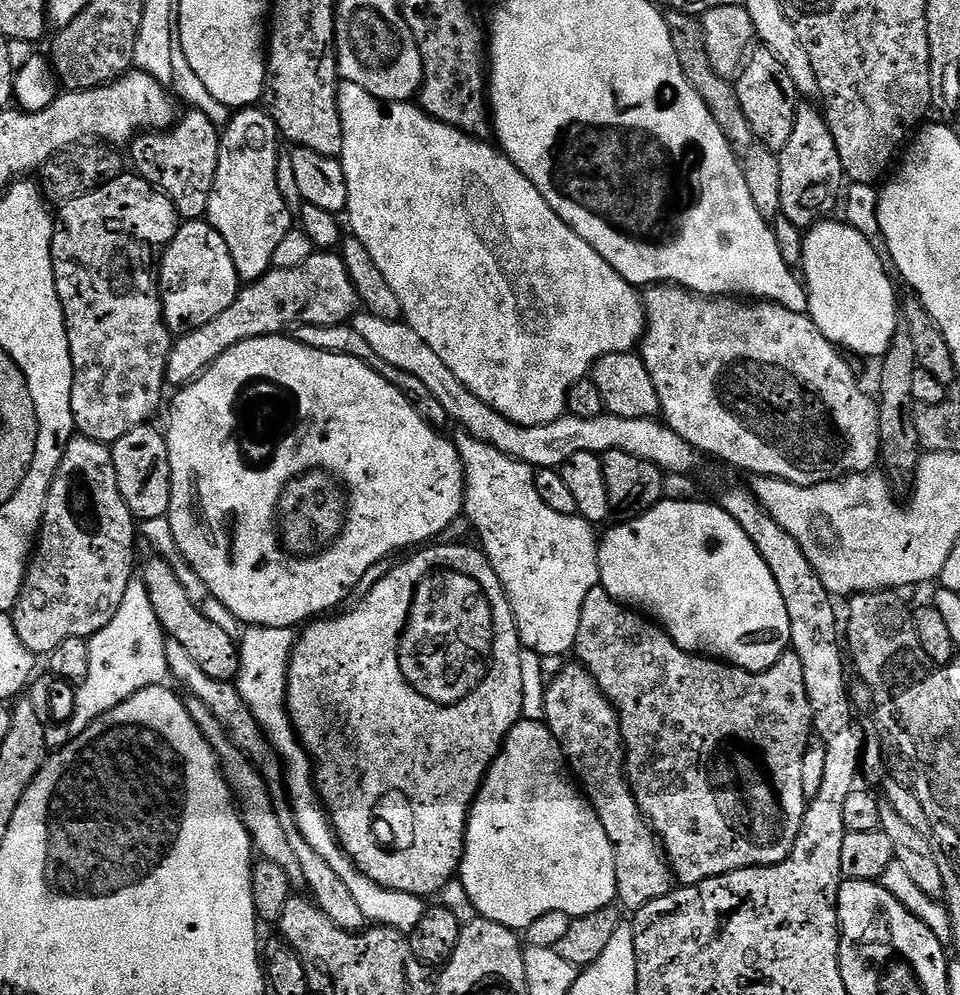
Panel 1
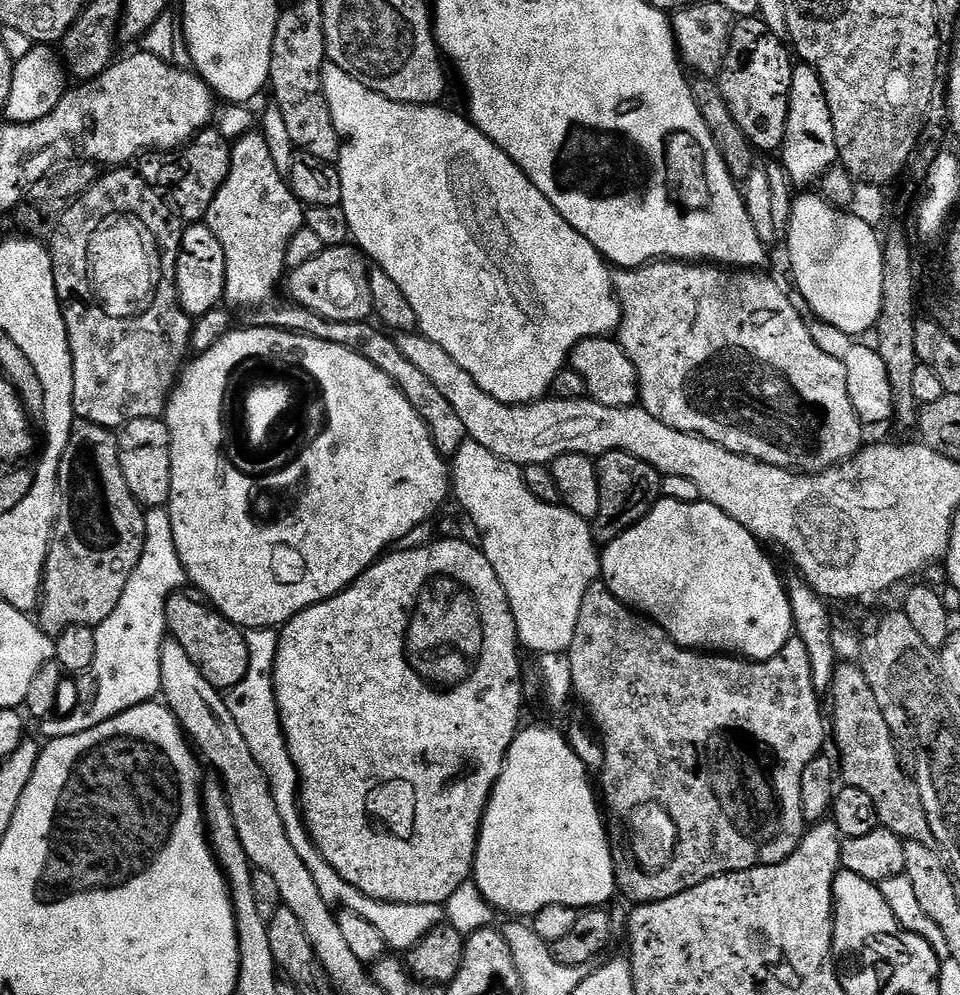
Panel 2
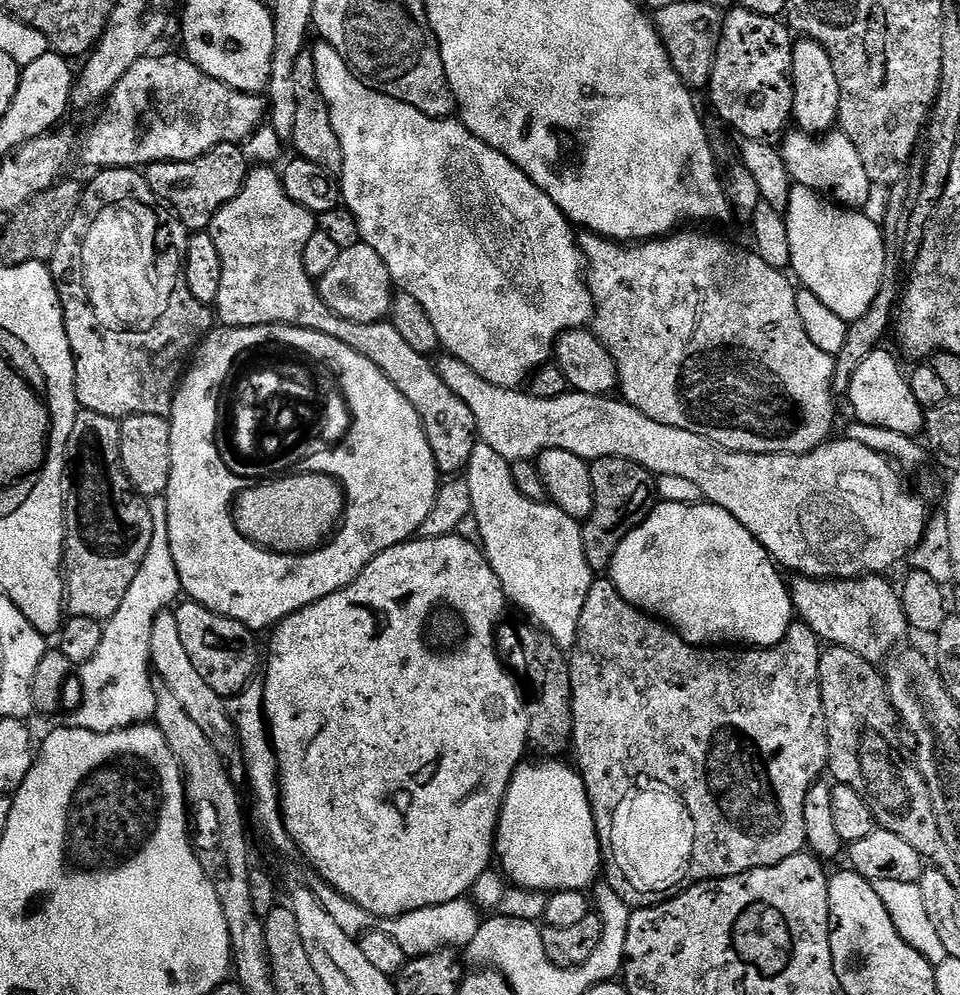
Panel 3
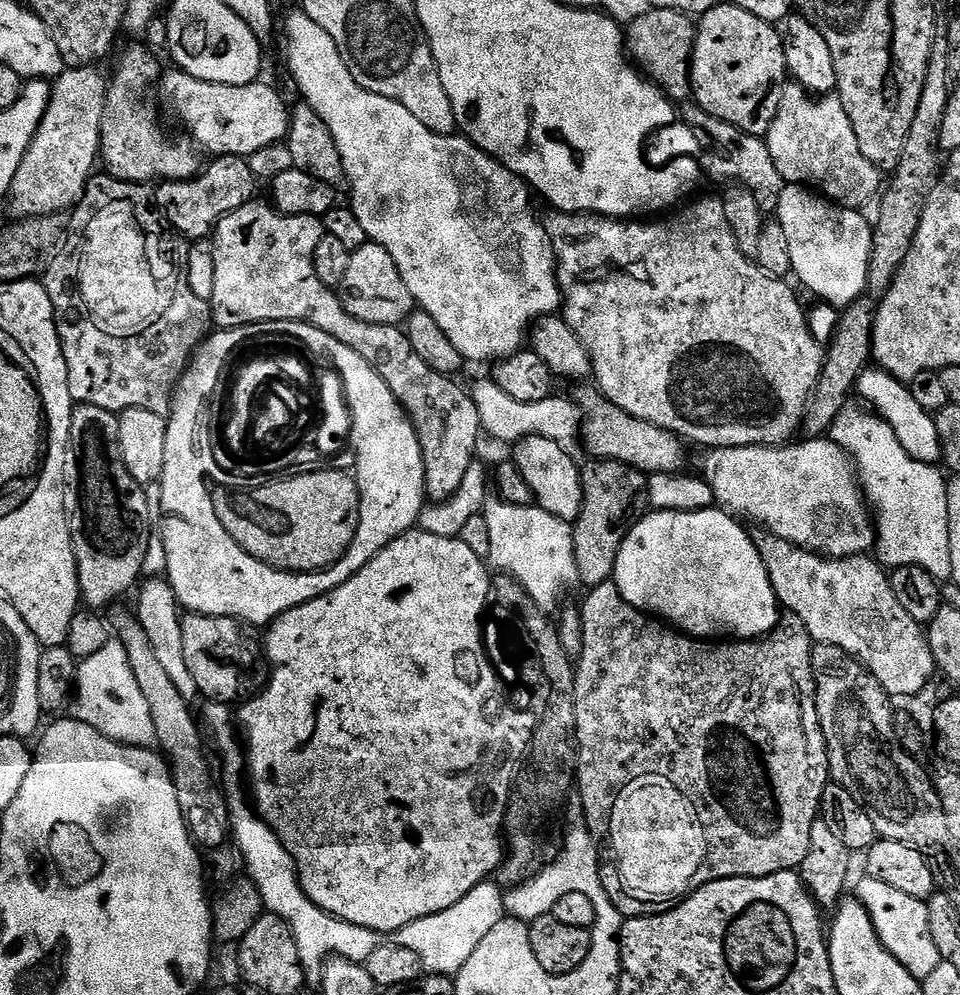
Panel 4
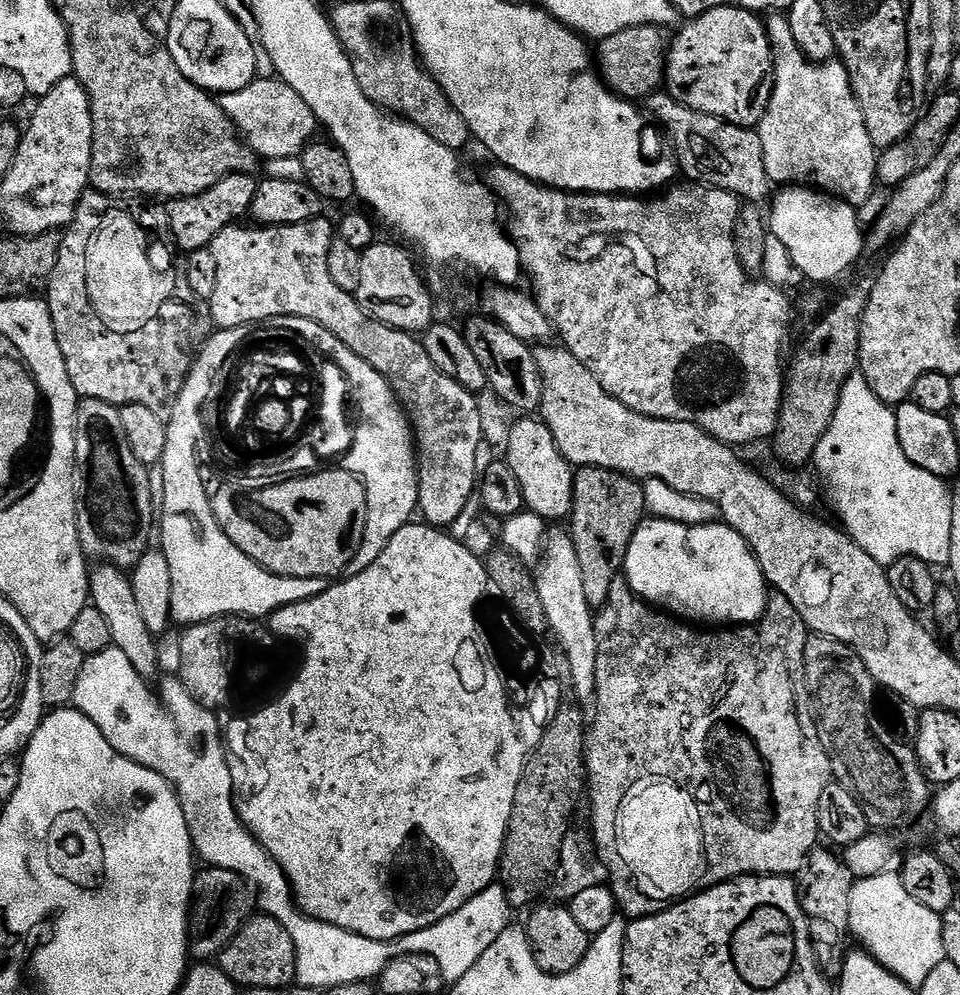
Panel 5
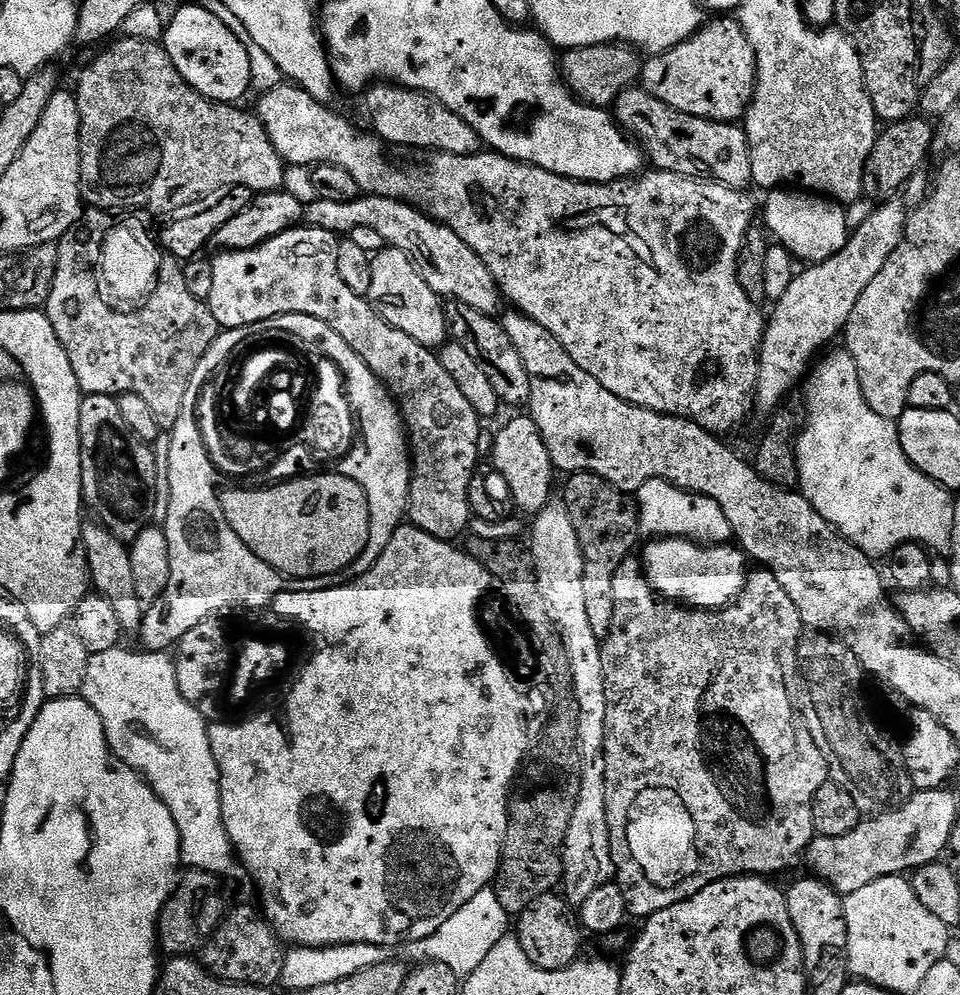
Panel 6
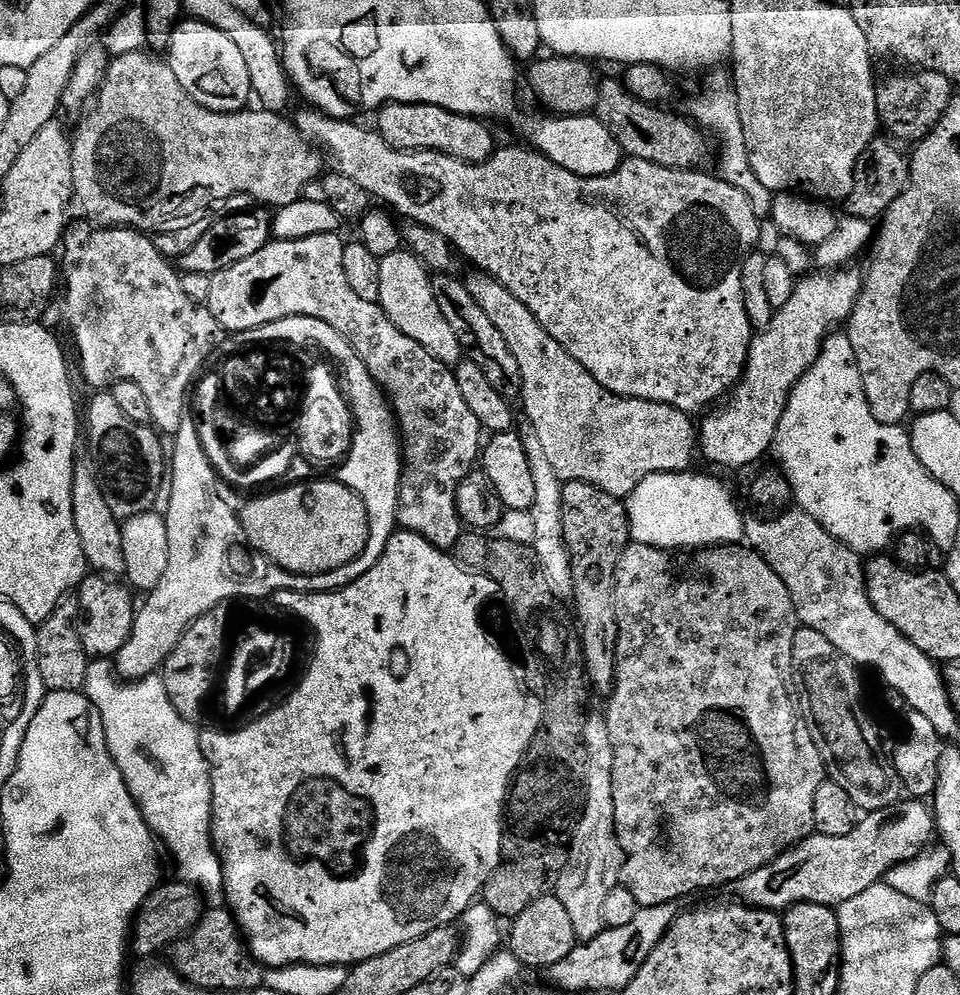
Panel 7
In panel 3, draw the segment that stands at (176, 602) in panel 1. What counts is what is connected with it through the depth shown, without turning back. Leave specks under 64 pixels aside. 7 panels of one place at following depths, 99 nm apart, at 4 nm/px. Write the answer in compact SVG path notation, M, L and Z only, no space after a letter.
M191 602L181 603L175 609L178 635L182 640L182 647L186 650L186 655L190 662L193 663L194 670L200 676L202 682L222 698L233 698L239 695L249 684L253 683L255 674L258 672L258 664L256 668L256 640L253 629L248 628L244 624L239 624L236 620L231 620L225 616L220 616L217 612L212 612L209 608L203 608L200 604Z

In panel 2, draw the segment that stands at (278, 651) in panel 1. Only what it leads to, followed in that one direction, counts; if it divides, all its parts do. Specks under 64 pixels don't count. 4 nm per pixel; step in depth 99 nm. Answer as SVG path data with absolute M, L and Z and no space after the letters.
M252 628L245 631L250 665L247 667L246 678L231 688L225 695L227 709L234 717L246 746L250 746L250 754L254 754L258 766L268 779L270 794L274 794L274 806L278 806L278 814L282 817L282 826L286 826L286 835L294 850L302 858L306 870L310 870L319 893L328 904L337 909L345 908L361 918L366 918L370 926L375 926L378 934L382 934L385 945L397 953L404 954L415 949L416 943L432 928L445 923L445 905L442 904L387 904L369 896L363 896L354 885L346 882L326 858L318 850L318 846L308 833L304 822L304 811L300 809L300 775L294 766L294 758L290 758L290 750L286 746L285 734L278 714L276 691L273 686L273 666L276 662L277 642L279 633L275 629Z

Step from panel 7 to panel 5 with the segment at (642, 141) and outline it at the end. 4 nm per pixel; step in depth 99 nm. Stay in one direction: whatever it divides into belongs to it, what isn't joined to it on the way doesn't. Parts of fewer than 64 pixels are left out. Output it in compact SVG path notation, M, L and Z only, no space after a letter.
M664 90L648 97L646 107L664 127L664 132L676 151L675 163L683 175L684 172L688 175L685 177L689 181L708 184L711 188L726 189L737 196L737 199L750 204L761 203L760 200L766 200L771 195L772 183L766 174L761 138L757 131L734 126L733 123L707 116L698 110L690 110Z

